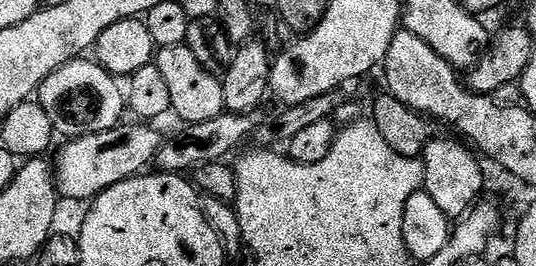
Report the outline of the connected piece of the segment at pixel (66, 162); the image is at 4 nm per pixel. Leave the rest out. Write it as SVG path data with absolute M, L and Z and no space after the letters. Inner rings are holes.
M131 122L135 124L120 123L118 128L110 128L101 134L89 134L88 136L76 136L68 139L67 144L59 152L59 157L53 160L53 175L55 187L62 199L84 200L90 202L102 194L109 186L117 186L117 182L125 182L131 176L138 176L144 171L146 164L150 165L159 152L161 143L160 134L151 128L147 122Z

